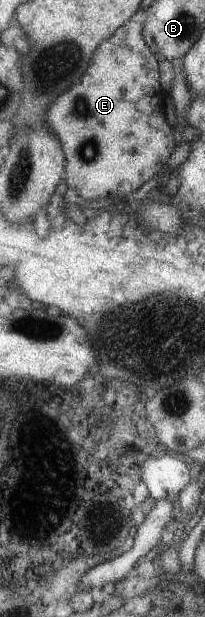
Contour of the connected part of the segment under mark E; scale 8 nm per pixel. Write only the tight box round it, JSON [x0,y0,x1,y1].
[44,21,175,200]

